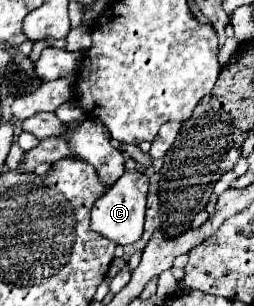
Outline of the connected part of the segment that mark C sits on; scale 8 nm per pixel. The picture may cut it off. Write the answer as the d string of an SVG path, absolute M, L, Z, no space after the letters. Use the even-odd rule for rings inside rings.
M127 171L119 183L115 183L91 209L91 229L115 241L117 245L129 245L141 239L143 219L145 219L145 197L147 197L149 179L147 175Z

